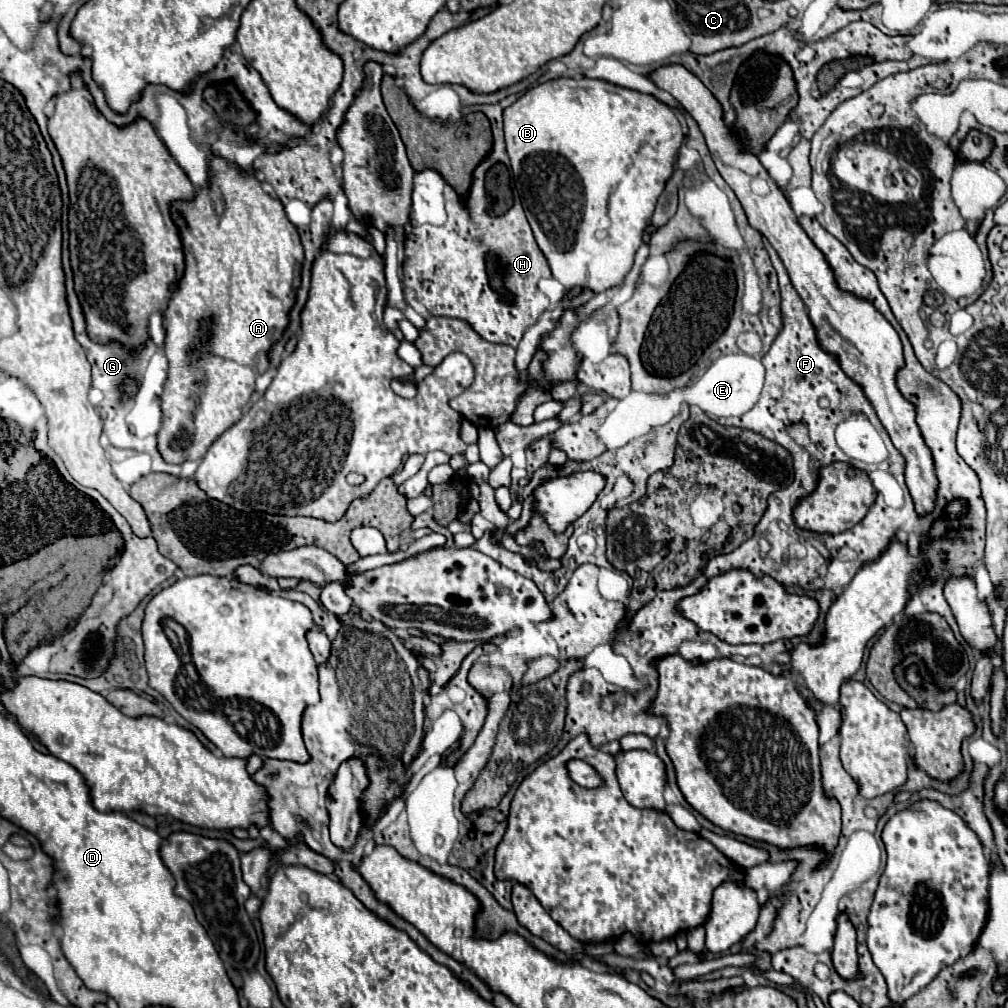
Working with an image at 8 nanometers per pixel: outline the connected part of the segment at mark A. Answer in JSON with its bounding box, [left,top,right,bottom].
[158,153,304,463]

